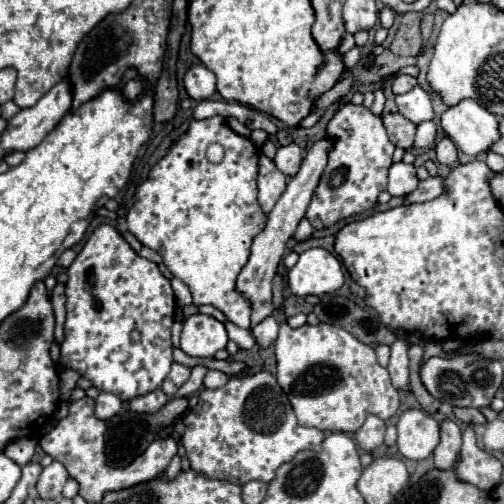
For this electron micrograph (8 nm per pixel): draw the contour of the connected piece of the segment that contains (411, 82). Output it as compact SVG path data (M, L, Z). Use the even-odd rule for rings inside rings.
M395 76L393 78L393 94L403 94L403 92L409 92L413 86L417 86L417 80L413 76Z

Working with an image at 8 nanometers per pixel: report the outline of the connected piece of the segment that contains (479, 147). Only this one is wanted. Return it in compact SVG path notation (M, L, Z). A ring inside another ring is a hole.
M461 100L449 106L441 116L441 128L457 144L457 148L469 156L487 152L499 138L497 116L475 100Z

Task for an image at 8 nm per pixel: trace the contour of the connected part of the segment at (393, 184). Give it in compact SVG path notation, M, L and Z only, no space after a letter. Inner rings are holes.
M395 162L389 168L389 186L387 192L391 196L407 196L417 188L419 180L415 176L415 166L405 162Z

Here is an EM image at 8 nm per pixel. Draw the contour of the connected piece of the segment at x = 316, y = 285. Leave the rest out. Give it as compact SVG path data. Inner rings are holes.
M309 248L289 270L287 282L295 296L321 296L343 286L343 268L335 254L323 248Z

